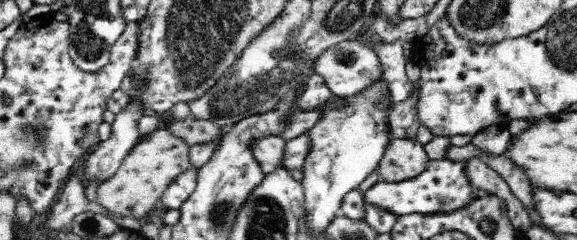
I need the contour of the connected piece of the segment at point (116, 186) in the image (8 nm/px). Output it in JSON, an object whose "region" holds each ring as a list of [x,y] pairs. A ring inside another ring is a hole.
{"region":[[[155,130],[145,135],[115,169],[109,179],[99,182],[97,205],[101,205],[111,217],[135,217],[145,219],[149,211],[155,210],[158,199],[175,177],[190,167],[187,160],[188,145],[166,130]]]}

